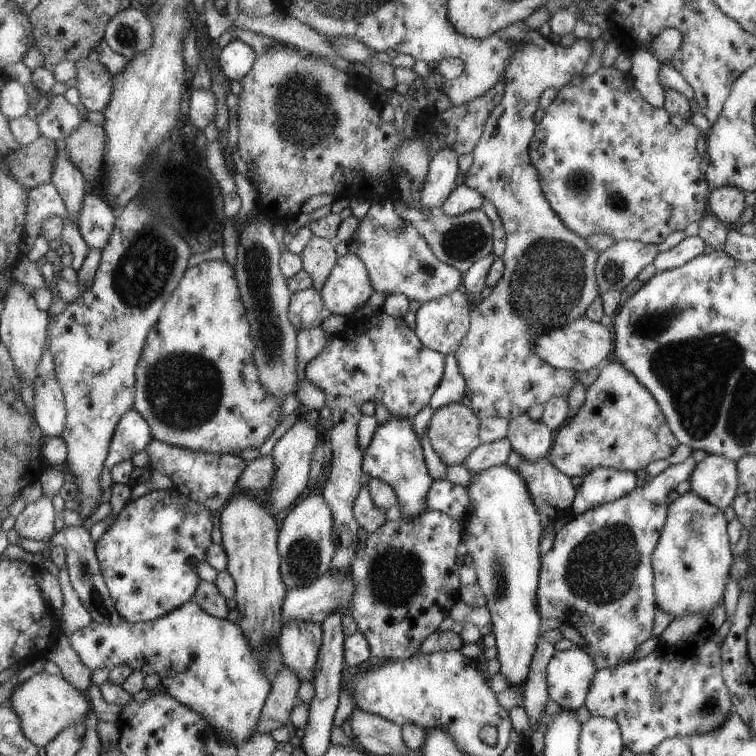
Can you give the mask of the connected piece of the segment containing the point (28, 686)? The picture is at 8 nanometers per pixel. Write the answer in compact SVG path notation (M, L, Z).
M45 671L35 673L12 690L11 708L18 714L22 733L38 748L45 746L57 736L59 731L79 719L86 719L90 708L86 695L68 683L60 674L52 675Z

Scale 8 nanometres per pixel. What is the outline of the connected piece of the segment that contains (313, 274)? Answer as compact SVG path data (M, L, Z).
M313 237L300 252L302 269L311 277L311 286L320 292L330 276L330 270L337 264L335 242L321 237Z

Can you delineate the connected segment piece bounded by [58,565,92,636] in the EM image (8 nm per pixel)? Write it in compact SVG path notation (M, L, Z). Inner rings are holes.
M65 565L58 568L58 579L62 590L62 607L59 612L60 632L65 636L82 629L92 621L91 615L79 600L68 579L68 570Z

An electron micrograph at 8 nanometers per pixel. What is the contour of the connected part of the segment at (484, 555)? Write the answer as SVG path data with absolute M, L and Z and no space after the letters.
M495 465L483 472L472 474L470 483L466 486L470 498L470 510L463 520L463 530L465 530L462 541L467 553L471 556L474 566L474 573L477 584L483 591L487 610L490 614L492 624L492 636L496 648L496 659L498 660L498 672L501 673L509 686L516 686L525 683L530 672L530 662L534 656L534 650L539 641L539 614L533 602L535 596L535 586L537 584L537 574L541 568L542 556L539 554L539 538L541 538L541 528L539 528L539 516L537 507L527 490L525 480L511 466Z

